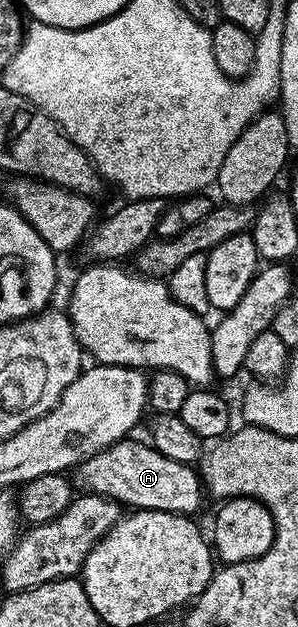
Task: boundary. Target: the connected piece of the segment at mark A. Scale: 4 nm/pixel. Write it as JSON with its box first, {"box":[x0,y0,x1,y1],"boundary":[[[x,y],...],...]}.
{"box":[73,437,205,516],"boundary":[[[131,437],[123,439],[79,464],[73,475],[74,482],[78,486],[80,483],[84,492],[105,495],[127,509],[168,511],[194,516],[194,511],[205,500],[200,472],[194,466],[181,461],[169,461],[169,457],[165,457],[146,442],[134,443],[133,440]]]}

